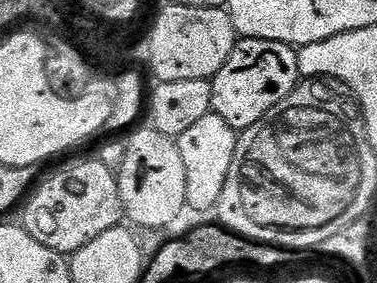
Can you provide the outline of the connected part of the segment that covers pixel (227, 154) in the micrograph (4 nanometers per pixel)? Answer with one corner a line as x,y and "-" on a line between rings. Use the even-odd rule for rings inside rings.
214,113
206,115
201,121
197,121
197,125
193,125
193,129
187,129
183,135
178,136
181,161
185,161
187,206
192,212
214,212
218,208
227,178
237,166
237,152
240,150
238,138
240,139
240,136
235,128

